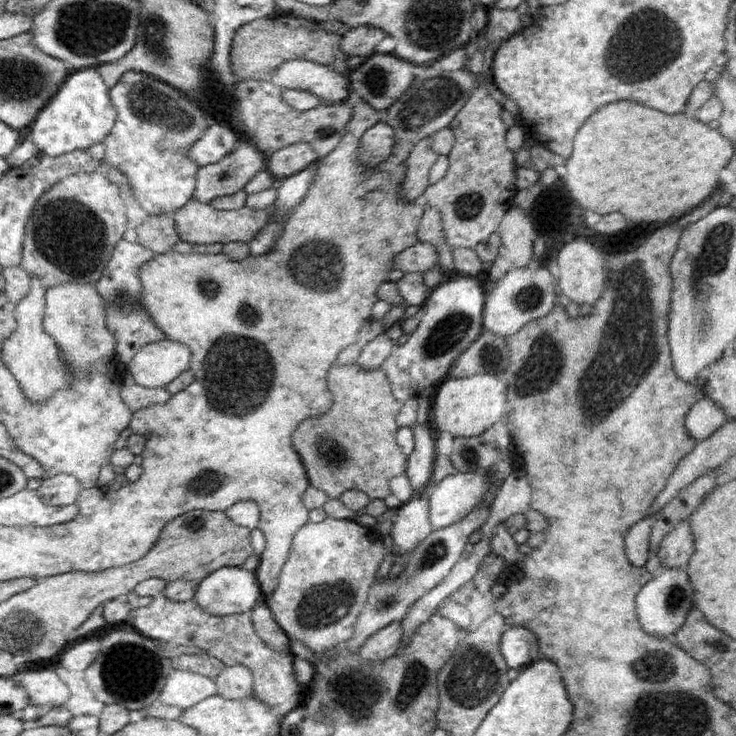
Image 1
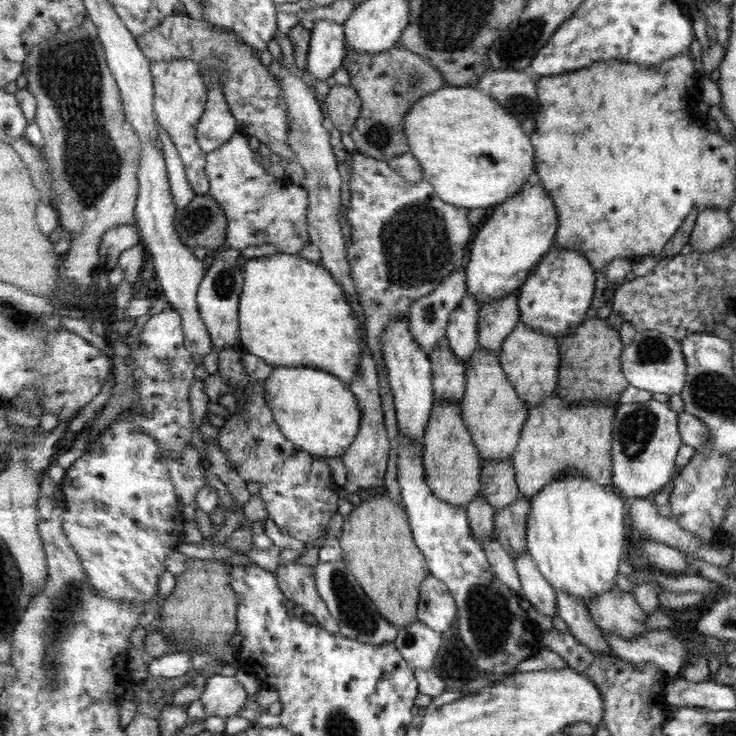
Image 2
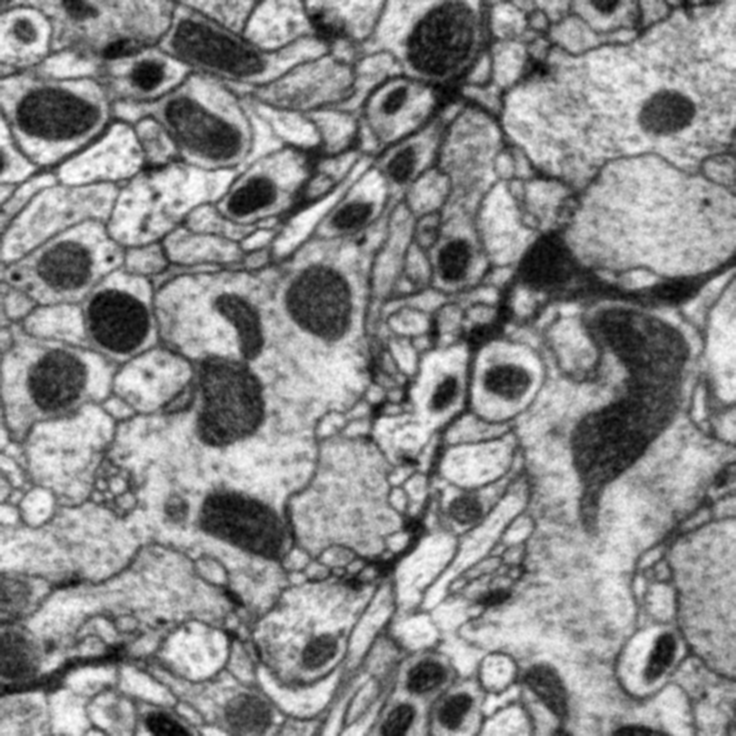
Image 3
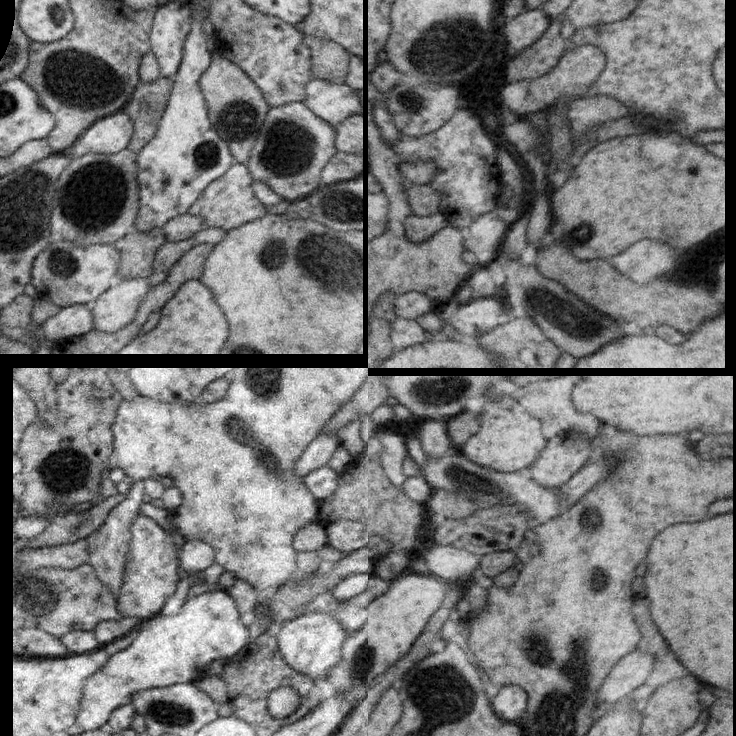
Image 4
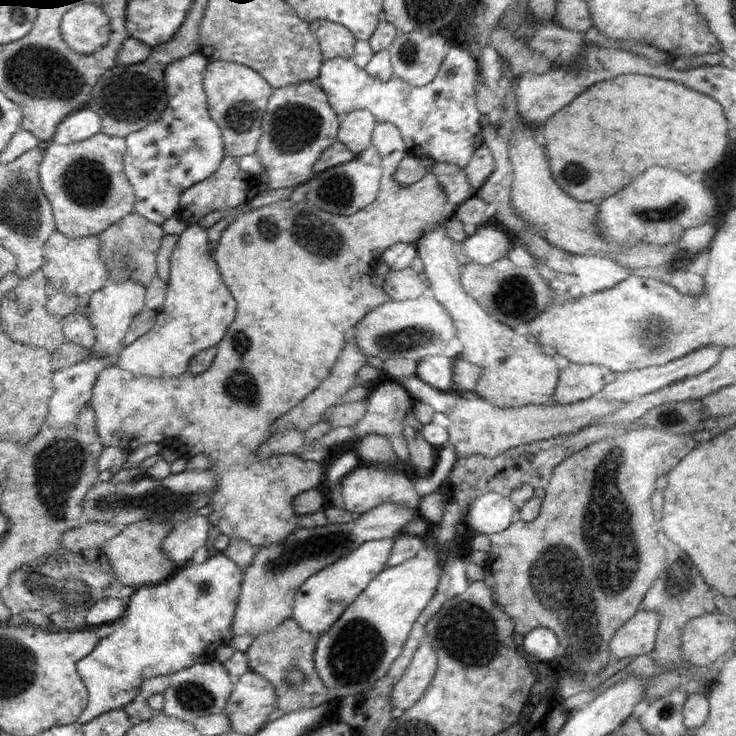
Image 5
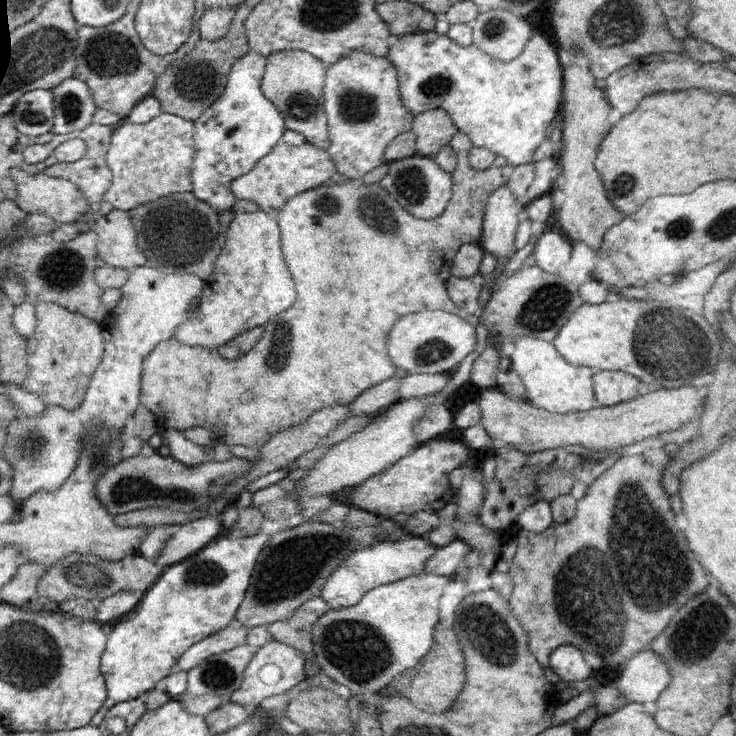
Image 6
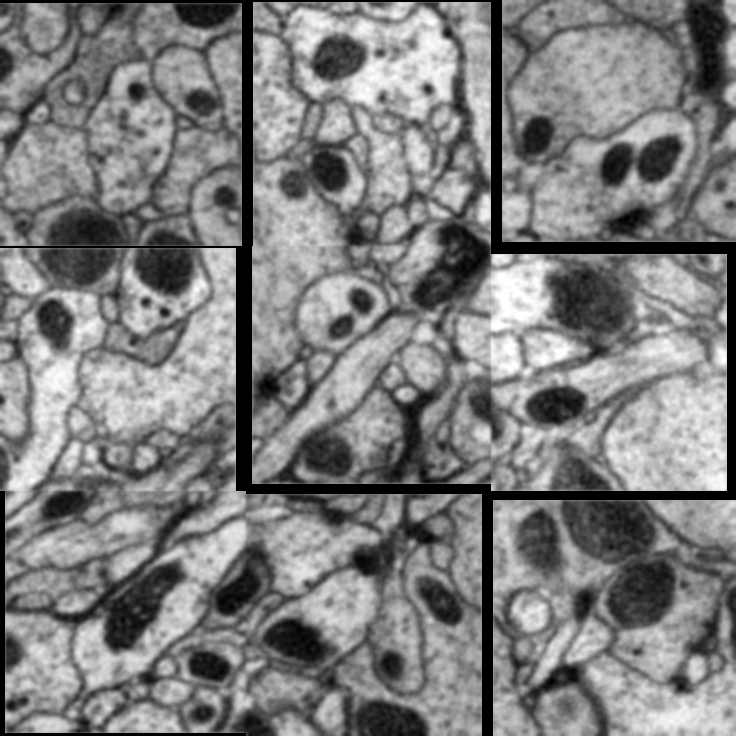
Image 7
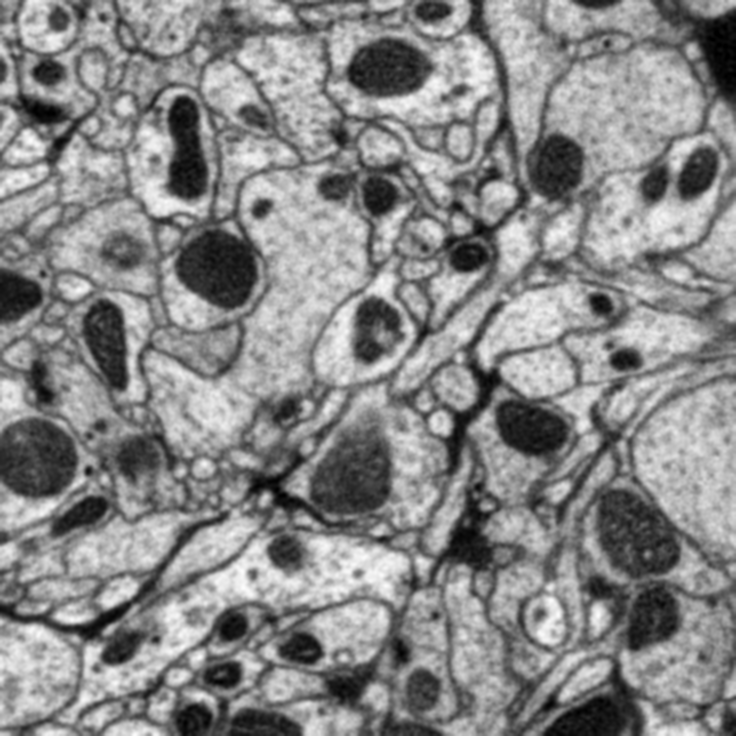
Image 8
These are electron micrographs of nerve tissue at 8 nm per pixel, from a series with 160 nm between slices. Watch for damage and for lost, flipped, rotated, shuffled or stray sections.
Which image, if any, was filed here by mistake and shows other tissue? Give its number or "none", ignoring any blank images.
2

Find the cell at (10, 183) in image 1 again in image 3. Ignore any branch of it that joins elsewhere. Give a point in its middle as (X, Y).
(56, 211)

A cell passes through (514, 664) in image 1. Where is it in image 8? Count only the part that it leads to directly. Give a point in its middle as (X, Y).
(544, 616)

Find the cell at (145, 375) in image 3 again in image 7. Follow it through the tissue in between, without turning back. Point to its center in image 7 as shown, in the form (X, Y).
(162, 281)

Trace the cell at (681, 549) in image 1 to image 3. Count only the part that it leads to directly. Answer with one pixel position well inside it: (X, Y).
(660, 602)

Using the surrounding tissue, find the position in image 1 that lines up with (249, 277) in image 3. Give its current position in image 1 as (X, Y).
(247, 248)

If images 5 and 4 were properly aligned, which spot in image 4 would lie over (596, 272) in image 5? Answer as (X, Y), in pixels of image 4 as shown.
(591, 326)

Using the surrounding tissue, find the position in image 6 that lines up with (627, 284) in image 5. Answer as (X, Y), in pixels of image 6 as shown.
(653, 300)

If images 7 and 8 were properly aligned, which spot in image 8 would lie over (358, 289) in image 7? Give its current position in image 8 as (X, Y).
(392, 312)

